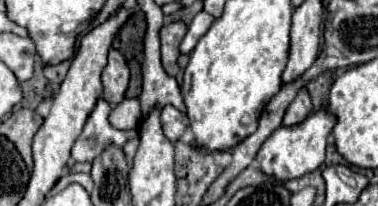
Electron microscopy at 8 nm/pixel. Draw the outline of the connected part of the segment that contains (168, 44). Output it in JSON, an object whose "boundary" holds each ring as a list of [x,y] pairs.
{"boundary":[[[171,21],[159,29],[159,39],[161,39],[161,61],[165,73],[175,77],[179,73],[179,43],[187,33],[187,25],[183,21]]]}

